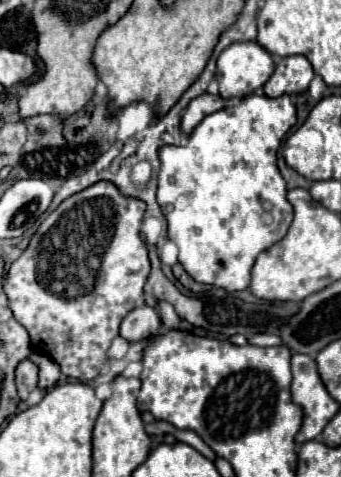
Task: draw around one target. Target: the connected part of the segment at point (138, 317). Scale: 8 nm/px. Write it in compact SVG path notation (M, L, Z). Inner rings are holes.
M140 306L126 314L126 318L120 324L120 336L126 338L128 342L138 342L158 334L158 328L160 328L160 318L156 310L150 306Z

